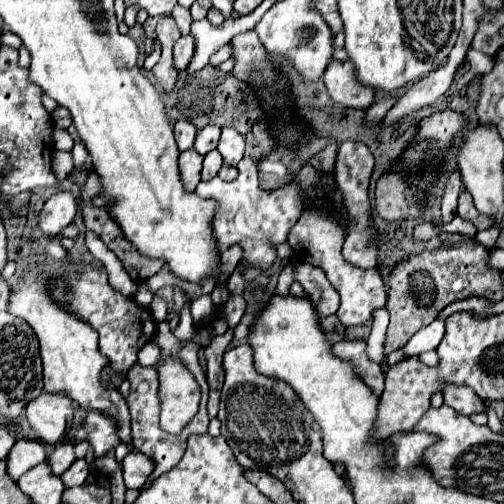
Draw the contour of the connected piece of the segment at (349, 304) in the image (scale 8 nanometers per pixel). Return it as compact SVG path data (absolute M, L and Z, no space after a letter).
M303 213L289 231L289 245L293 247L295 255L301 257L303 261L309 261L311 265L321 267L331 285L335 287L335 291L341 295L341 307L337 311L337 317L345 327L351 327L365 323L373 315L373 311L383 309L387 295L385 283L377 269L361 269L343 261L341 257L343 239L345 233L341 233L341 225L337 225L337 217L333 217L333 213Z

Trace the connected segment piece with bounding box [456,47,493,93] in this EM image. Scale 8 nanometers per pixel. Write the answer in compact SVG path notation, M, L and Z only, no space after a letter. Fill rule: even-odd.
M469 47L467 51L467 61L470 63L468 74L464 74L457 81L457 92L459 93L463 87L469 83L475 76L481 73L487 73L487 67L493 67L493 59L481 51L475 51L473 47Z

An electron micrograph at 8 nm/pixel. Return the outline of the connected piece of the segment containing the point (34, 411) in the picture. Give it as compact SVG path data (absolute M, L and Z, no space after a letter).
M43 393L27 405L27 421L41 443L57 445L73 419L73 401L61 393Z

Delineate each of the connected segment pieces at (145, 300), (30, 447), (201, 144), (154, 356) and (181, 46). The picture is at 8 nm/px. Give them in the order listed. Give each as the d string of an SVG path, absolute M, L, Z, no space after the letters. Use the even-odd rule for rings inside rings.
M143 281L143 283L137 283L137 293L135 293L135 301L137 301L137 303L139 303L141 307L149 307L151 299L153 299L153 293L149 291L147 283L145 283L145 281Z
M17 439L17 443L13 445L13 449L9 451L9 457L7 457L9 477L13 481L17 481L23 473L33 469L41 461L45 461L45 449L43 449L43 445L39 441Z
M205 127L197 133L197 141L193 145L193 149L199 153L199 155L207 155L209 151L213 151L217 147L217 141L219 141L219 133L221 129L219 127Z
M149 341L149 345L145 345L145 349L141 349L139 353L139 363L141 365L153 365L159 371L159 401L161 402L160 421L161 427L171 433L177 435L185 429L185 425L195 417L201 399L201 392L198 383L193 375L188 371L185 364L171 355L163 355L163 351L159 349L157 341Z
M181 37L173 47L173 65L183 71L193 57L193 37Z

